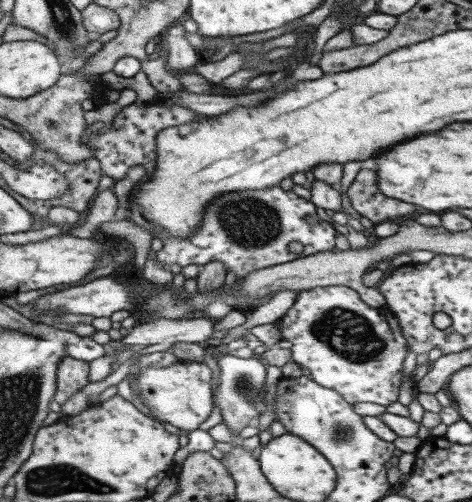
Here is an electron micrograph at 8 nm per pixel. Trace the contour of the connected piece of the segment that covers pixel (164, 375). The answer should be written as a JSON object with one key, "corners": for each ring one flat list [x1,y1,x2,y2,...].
{"corners":[[176,360,176,364,166,368,146,368,138,374,136,385,138,392,134,392,141,399,150,414,163,424,171,424,182,431,191,432,200,428,212,412,214,403,211,388,212,370,206,362]]}

